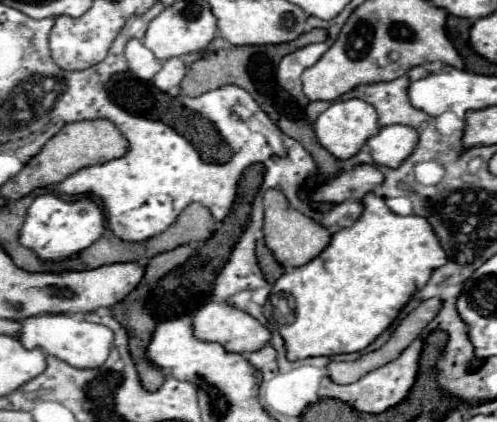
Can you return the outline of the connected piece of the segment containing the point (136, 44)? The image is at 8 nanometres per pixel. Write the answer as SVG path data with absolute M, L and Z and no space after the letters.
M132 39L126 45L124 53L126 53L128 69L142 81L150 81L162 69L162 61L158 61L154 53L150 53L150 49L144 47L142 41L138 39Z

